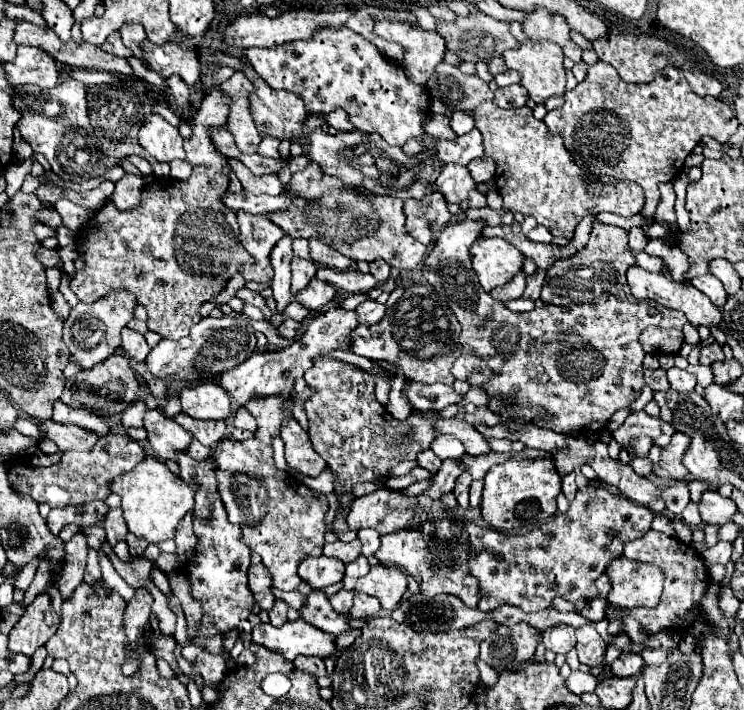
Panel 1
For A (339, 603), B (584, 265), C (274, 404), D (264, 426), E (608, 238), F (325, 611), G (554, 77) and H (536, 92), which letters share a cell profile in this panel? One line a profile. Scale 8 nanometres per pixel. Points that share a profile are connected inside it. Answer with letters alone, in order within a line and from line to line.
A
B E
C D
F
G H

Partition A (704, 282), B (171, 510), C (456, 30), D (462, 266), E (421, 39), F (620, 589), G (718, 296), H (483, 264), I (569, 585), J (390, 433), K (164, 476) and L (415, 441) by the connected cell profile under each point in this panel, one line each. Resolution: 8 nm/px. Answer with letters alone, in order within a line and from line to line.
A G
B K
C
D
E
F
H
I
J L

